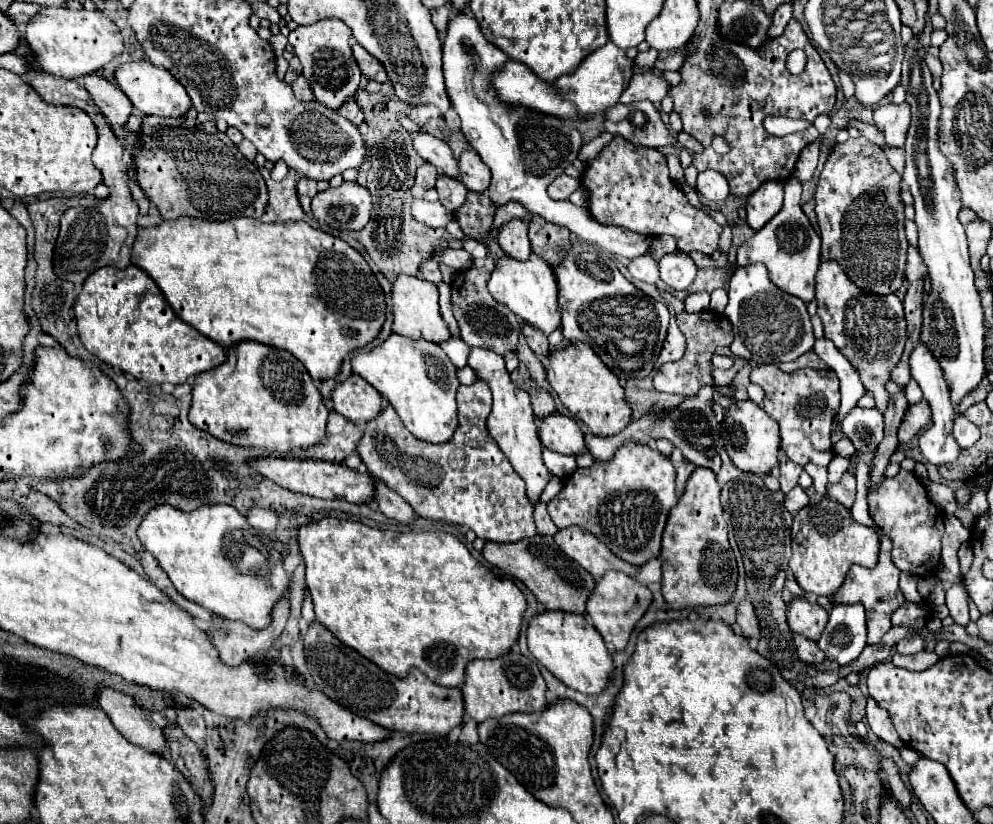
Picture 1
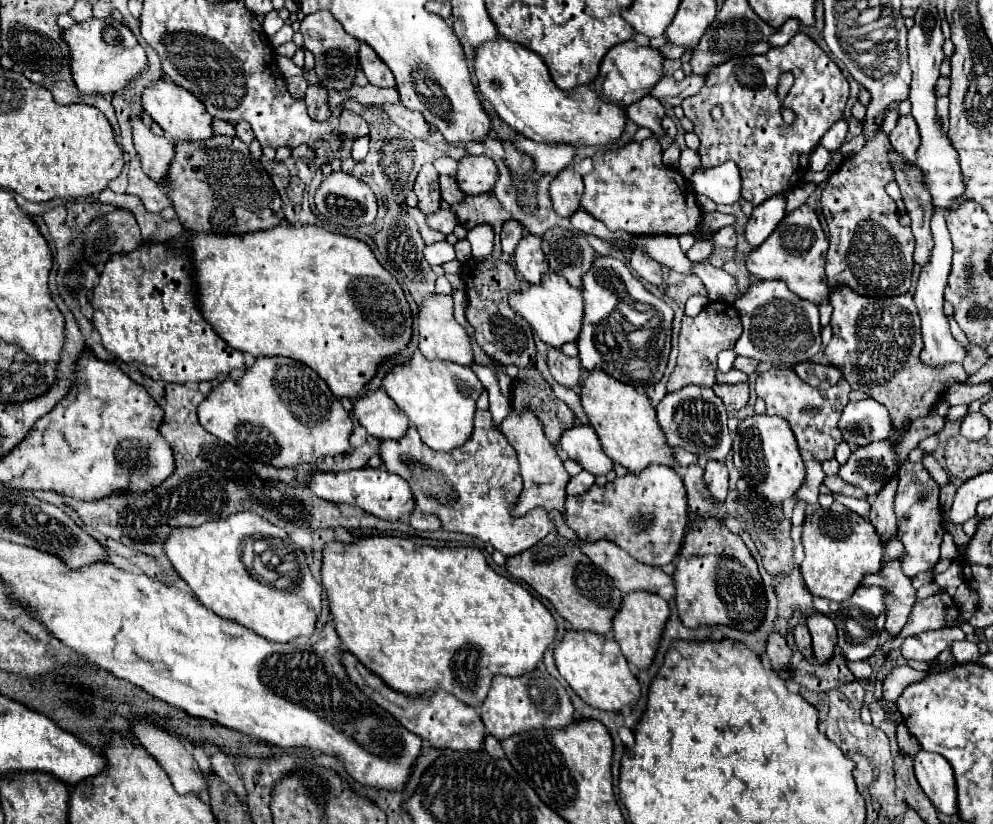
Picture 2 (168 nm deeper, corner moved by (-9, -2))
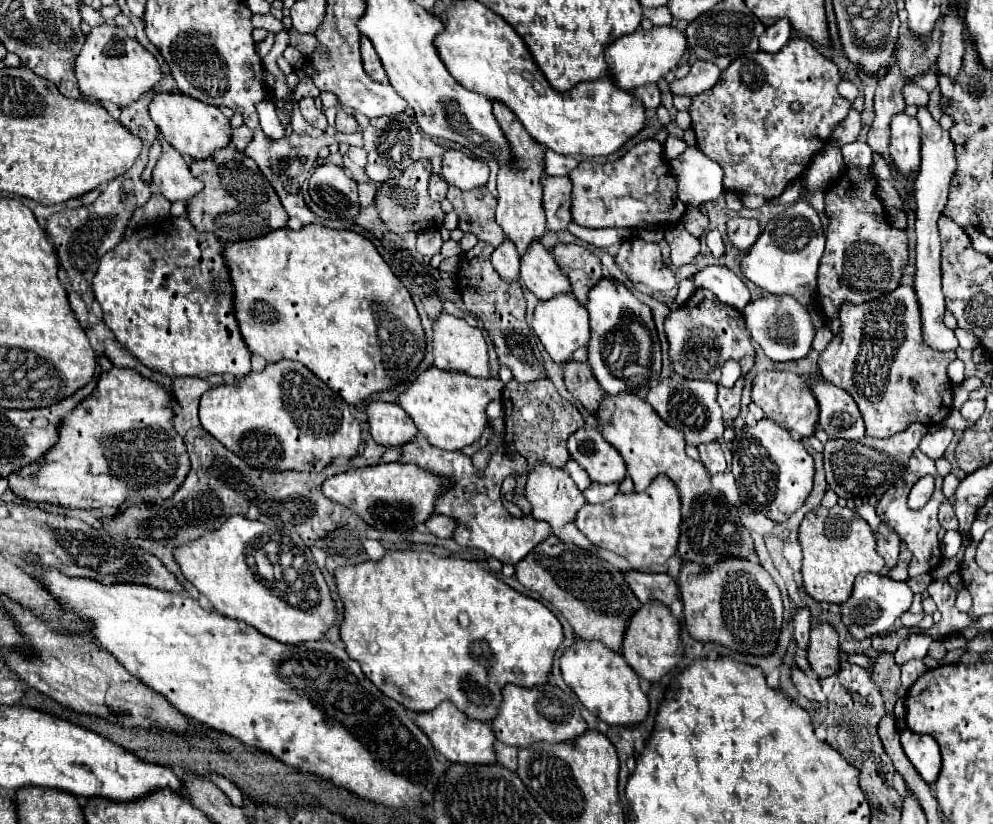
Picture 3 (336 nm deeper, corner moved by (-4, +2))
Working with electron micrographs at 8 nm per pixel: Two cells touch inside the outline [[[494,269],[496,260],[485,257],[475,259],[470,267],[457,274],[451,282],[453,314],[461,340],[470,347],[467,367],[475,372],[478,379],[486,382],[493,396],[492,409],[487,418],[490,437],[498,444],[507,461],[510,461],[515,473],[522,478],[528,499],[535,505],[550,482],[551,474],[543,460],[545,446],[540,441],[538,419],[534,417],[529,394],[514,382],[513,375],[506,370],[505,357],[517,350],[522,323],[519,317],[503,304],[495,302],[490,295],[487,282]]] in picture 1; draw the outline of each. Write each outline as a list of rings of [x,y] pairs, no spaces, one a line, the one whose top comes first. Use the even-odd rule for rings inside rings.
[[[488,257],[475,259],[470,267],[458,273],[451,282],[451,301],[453,314],[461,333],[461,340],[468,347],[493,350],[495,354],[506,357],[508,354],[514,354],[517,350],[522,323],[519,321],[519,317],[506,309],[503,304],[495,302],[490,295],[487,282],[489,282],[494,269],[496,269],[495,259]]]
[[[470,347],[467,358],[467,367],[475,372],[478,379],[486,382],[493,396],[492,409],[487,418],[490,437],[510,461],[515,473],[522,478],[528,499],[535,505],[550,482],[551,474],[543,460],[545,446],[540,441],[538,419],[534,417],[529,394],[514,382],[513,375],[506,370],[505,357],[495,354],[493,350]]]

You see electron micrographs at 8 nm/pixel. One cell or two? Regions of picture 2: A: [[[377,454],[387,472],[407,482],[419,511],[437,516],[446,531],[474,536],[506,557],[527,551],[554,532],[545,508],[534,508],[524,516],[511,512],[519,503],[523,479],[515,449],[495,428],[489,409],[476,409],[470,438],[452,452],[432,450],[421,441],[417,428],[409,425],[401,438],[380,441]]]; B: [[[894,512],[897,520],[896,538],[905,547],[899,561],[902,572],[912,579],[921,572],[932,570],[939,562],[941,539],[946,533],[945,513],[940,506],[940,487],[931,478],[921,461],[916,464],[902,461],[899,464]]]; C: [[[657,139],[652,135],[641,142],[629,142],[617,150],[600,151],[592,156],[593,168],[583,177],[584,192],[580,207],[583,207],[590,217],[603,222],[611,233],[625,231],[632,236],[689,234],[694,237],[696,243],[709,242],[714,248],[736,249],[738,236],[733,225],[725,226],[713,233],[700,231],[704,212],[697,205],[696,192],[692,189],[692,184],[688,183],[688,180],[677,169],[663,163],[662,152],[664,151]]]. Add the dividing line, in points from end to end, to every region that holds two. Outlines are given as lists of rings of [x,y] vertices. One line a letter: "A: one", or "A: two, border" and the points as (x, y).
A: one
B: one
C: one

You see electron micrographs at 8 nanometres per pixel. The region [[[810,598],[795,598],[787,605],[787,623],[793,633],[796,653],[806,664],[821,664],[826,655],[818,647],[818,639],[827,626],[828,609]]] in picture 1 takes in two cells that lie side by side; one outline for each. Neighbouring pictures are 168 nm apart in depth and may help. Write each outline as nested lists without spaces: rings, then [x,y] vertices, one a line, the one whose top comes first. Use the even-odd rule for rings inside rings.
[[[795,598],[787,605],[787,623],[792,633],[801,634],[803,638],[818,643],[822,631],[827,626],[828,609],[810,598]]]
[[[793,633],[793,642],[796,653],[802,662],[806,664],[821,664],[826,655],[818,647],[818,643],[810,641],[808,638],[803,638],[801,634]]]

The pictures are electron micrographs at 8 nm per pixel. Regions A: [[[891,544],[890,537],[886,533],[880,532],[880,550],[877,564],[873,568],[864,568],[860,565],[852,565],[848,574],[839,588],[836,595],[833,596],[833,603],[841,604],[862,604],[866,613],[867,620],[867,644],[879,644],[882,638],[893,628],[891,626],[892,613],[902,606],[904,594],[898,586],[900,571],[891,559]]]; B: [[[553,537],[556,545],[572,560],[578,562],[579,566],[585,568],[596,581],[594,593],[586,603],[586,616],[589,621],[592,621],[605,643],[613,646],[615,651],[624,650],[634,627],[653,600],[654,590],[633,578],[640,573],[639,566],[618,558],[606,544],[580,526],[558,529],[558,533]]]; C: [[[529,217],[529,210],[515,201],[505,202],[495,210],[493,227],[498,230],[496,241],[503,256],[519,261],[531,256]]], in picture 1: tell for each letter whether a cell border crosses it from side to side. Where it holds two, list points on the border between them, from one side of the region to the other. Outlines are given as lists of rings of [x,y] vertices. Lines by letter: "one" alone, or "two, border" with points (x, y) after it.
A: one
B: two, border (632, 577), (617, 570), (608, 570), (596, 581)
C: two, border (527, 220), (524, 218), (514, 218), (498, 231)

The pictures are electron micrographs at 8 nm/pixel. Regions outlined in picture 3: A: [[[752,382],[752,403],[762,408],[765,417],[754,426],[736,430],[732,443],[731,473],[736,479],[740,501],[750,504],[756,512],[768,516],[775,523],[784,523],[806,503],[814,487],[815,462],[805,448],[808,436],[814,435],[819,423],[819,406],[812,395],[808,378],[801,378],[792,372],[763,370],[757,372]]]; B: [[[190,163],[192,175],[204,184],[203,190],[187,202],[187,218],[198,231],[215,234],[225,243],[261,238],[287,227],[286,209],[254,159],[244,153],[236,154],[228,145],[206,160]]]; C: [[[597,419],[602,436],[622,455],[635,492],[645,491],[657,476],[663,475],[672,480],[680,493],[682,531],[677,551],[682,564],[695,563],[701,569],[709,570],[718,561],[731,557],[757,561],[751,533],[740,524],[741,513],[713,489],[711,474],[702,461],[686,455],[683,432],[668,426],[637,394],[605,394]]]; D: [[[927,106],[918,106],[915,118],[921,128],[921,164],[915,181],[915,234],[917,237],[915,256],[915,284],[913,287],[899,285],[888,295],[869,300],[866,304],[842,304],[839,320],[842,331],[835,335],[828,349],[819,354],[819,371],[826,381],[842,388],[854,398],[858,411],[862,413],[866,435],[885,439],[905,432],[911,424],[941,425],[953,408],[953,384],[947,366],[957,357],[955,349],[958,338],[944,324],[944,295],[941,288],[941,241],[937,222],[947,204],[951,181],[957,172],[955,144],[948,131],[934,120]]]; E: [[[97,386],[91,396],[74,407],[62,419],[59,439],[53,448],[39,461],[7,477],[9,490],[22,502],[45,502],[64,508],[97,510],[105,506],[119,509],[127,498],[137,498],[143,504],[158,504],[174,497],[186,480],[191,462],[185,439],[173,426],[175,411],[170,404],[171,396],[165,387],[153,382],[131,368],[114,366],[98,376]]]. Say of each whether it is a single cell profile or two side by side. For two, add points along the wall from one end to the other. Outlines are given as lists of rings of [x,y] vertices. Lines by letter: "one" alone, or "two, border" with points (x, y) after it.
A: two, border (765, 417), (785, 427), (798, 440), (803, 441)
B: one
C: one
D: two, border (913, 287), (920, 313), (922, 339), (935, 349), (953, 350)
E: one

